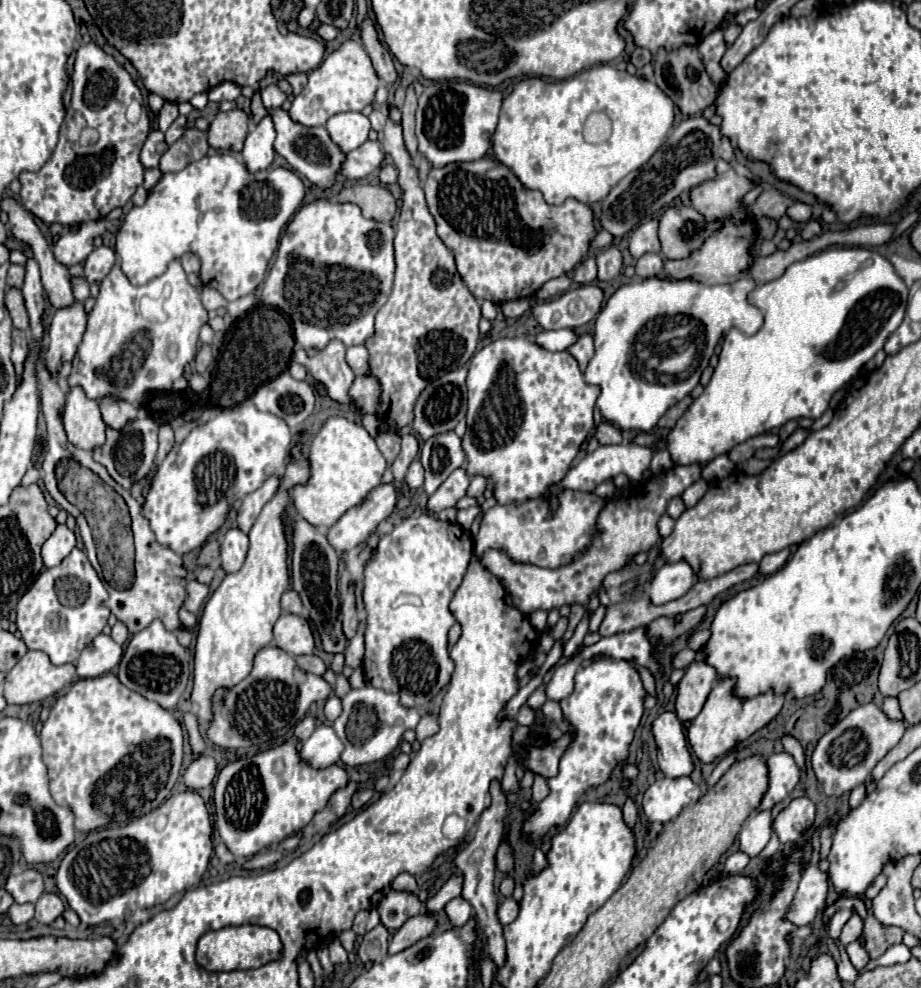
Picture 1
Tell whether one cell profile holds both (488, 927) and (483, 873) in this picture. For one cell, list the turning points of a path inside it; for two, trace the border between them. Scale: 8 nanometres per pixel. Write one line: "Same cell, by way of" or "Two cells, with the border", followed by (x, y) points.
Same cell, by way of (490, 923)

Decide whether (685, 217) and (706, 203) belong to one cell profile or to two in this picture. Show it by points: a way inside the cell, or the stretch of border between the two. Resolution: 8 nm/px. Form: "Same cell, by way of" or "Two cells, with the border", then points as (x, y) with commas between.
Two cells, with the border (689, 257), (692, 252), (699, 250), (709, 237), (719, 232), (723, 226), (721, 219), (710, 222), (689, 203)

